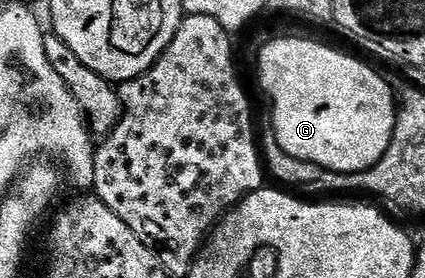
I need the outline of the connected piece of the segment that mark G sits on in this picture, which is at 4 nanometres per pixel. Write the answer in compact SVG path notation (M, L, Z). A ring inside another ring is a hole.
M282 36L279 40L270 40L262 48L262 53L258 56L258 80L262 83L262 88L266 91L268 99L274 103L274 121L272 127L276 134L276 142L280 142L280 150L284 154L292 154L292 158L300 158L304 162L312 162L316 166L325 168L327 173L336 172L363 172L371 168L388 150L392 142L394 133L394 123L398 117L396 111L396 92L391 84L386 80L385 75L380 71L373 72L366 64L361 64L354 56L345 56L342 52L337 52L334 48L329 48L326 44L317 44L314 40L301 40L298 36Z

